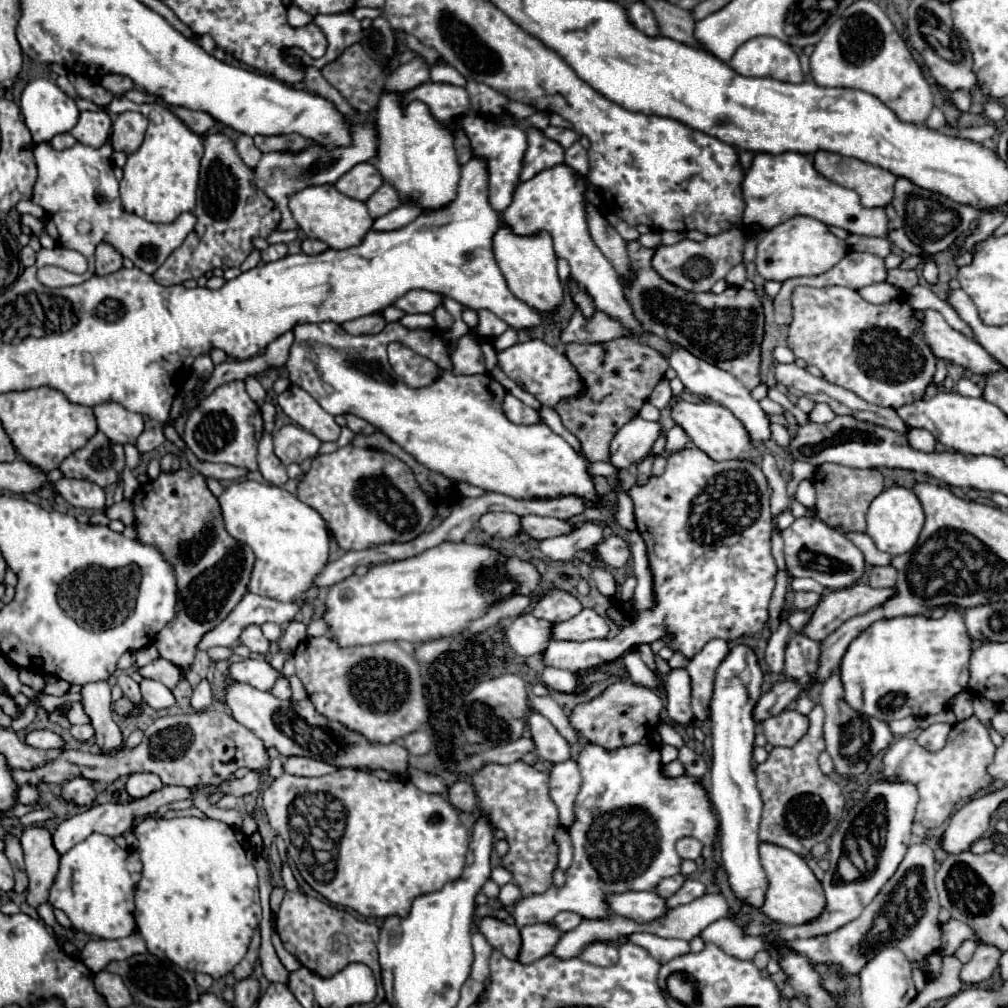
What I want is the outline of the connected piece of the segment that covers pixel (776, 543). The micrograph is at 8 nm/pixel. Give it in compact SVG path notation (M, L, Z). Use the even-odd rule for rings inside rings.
M772 529L772 555L774 556L776 565L779 570L786 570L786 563L783 554L784 543L778 531Z

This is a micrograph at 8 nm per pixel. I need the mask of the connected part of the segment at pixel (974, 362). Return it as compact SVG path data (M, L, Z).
M916 310L916 316L922 320L922 332L934 354L946 362L958 364L972 374L990 376L994 372L1006 370L994 356L990 356L976 340L970 340L962 332L954 330L942 314L934 310Z

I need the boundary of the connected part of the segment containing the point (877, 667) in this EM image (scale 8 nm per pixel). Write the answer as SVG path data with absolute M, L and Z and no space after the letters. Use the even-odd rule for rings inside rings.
M946 610L942 618L924 614L882 618L852 640L842 658L840 676L846 702L854 710L884 722L906 716L922 718L948 710L950 700L968 688L974 648L958 610ZM898 696L904 698L904 704L892 708Z

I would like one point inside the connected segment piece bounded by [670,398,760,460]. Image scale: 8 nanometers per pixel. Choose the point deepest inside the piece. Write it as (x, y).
(711, 427)

